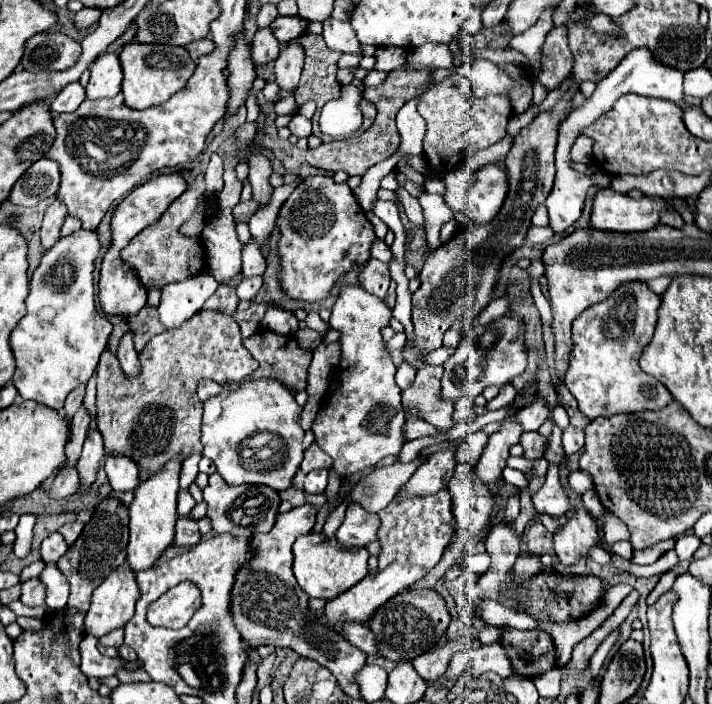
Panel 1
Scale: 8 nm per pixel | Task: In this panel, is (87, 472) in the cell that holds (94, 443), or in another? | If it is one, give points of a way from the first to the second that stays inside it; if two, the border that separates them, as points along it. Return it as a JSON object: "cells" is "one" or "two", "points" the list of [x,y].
{"cells":"one","points":[[93,458]]}

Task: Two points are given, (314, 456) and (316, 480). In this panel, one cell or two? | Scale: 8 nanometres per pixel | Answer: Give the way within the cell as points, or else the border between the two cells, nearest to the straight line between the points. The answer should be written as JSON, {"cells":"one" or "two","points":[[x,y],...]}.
{"cells":"two","points":[[305,475],[307,475],[307,473],[310,473],[311,471],[323,469],[328,470]]}

